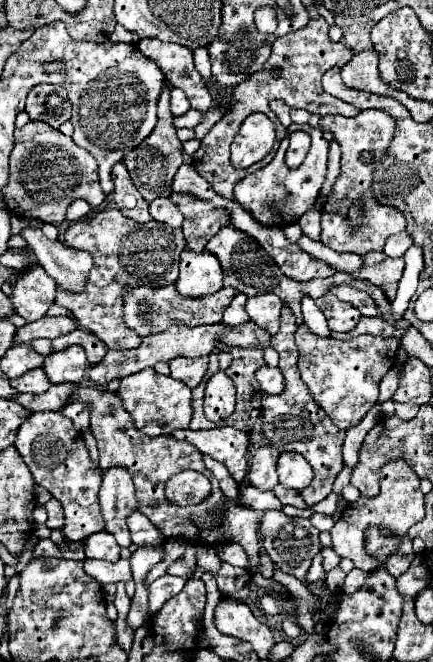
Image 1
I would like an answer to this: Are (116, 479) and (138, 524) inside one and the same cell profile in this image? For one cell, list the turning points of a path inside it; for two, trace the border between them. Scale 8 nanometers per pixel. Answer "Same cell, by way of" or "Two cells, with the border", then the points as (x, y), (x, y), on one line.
Two cells, with the border (131, 544), (131, 535), (127, 528), (127, 518), (128, 515), (131, 515), (135, 510), (138, 509)

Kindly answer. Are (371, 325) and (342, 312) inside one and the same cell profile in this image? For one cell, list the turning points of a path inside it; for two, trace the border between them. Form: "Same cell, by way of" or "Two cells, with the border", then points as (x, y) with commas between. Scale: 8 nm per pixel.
Two cells, with the border (332, 333), (348, 334), (359, 323), (361, 316)

